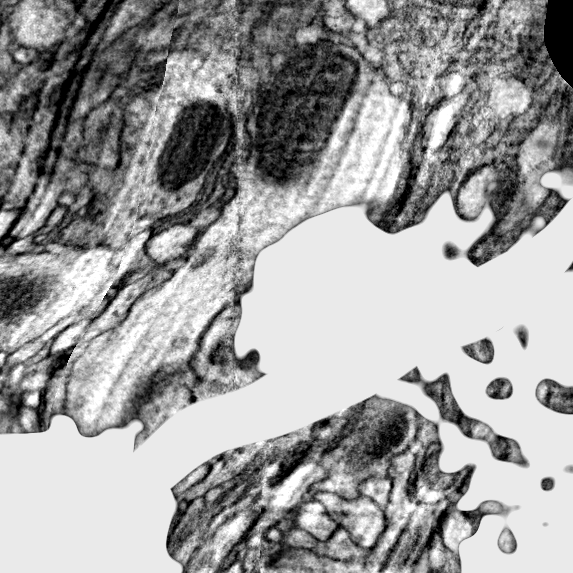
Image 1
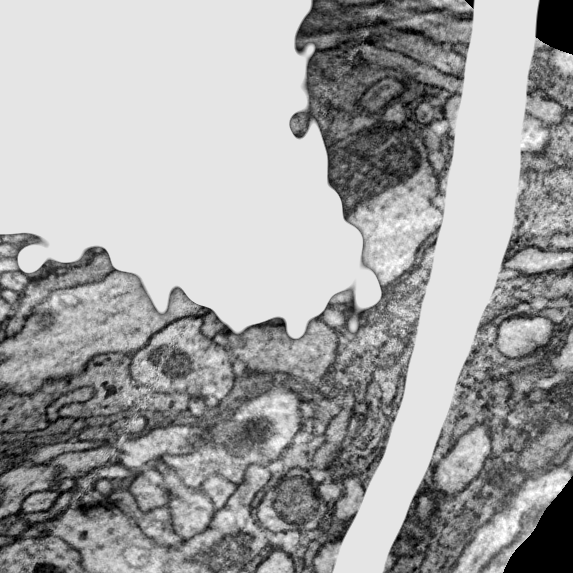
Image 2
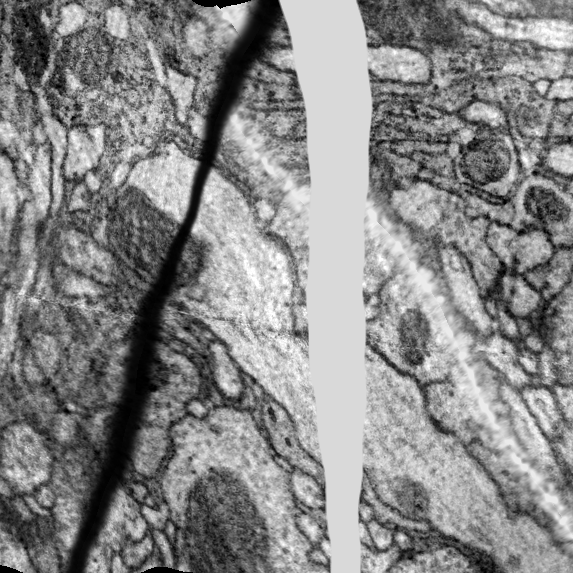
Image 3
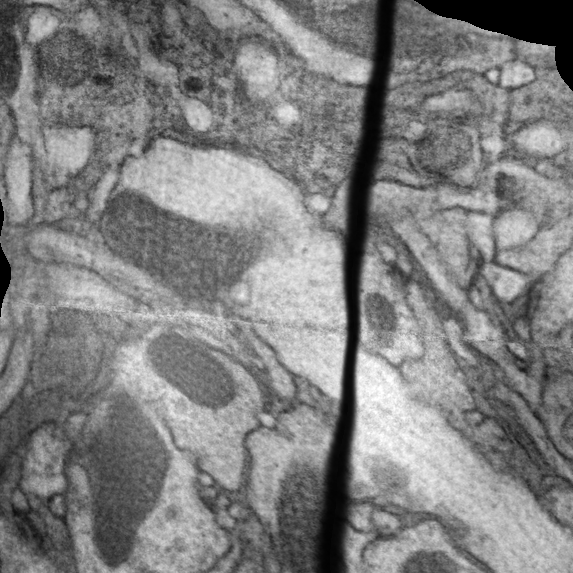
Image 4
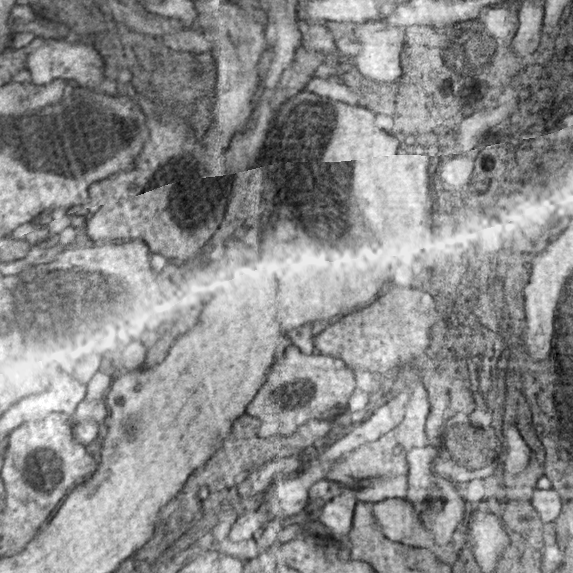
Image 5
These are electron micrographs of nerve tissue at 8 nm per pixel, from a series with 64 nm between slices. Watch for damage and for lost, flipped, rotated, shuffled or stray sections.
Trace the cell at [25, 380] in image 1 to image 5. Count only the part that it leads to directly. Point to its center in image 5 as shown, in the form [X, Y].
[97, 412]

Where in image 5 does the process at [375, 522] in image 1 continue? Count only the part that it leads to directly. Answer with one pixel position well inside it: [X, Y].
[400, 519]

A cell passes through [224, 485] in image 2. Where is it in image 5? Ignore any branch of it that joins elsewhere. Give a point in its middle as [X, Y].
[397, 488]

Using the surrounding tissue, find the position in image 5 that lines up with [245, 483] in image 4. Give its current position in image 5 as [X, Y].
[94, 240]

